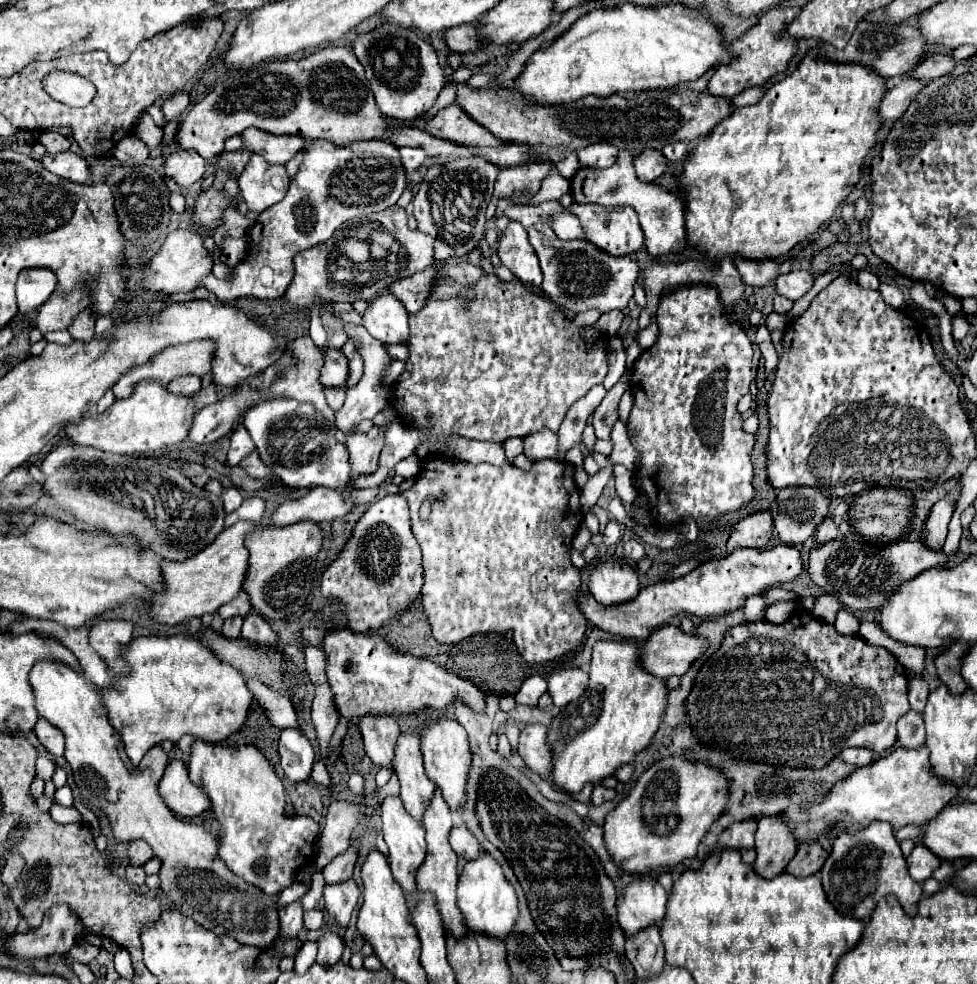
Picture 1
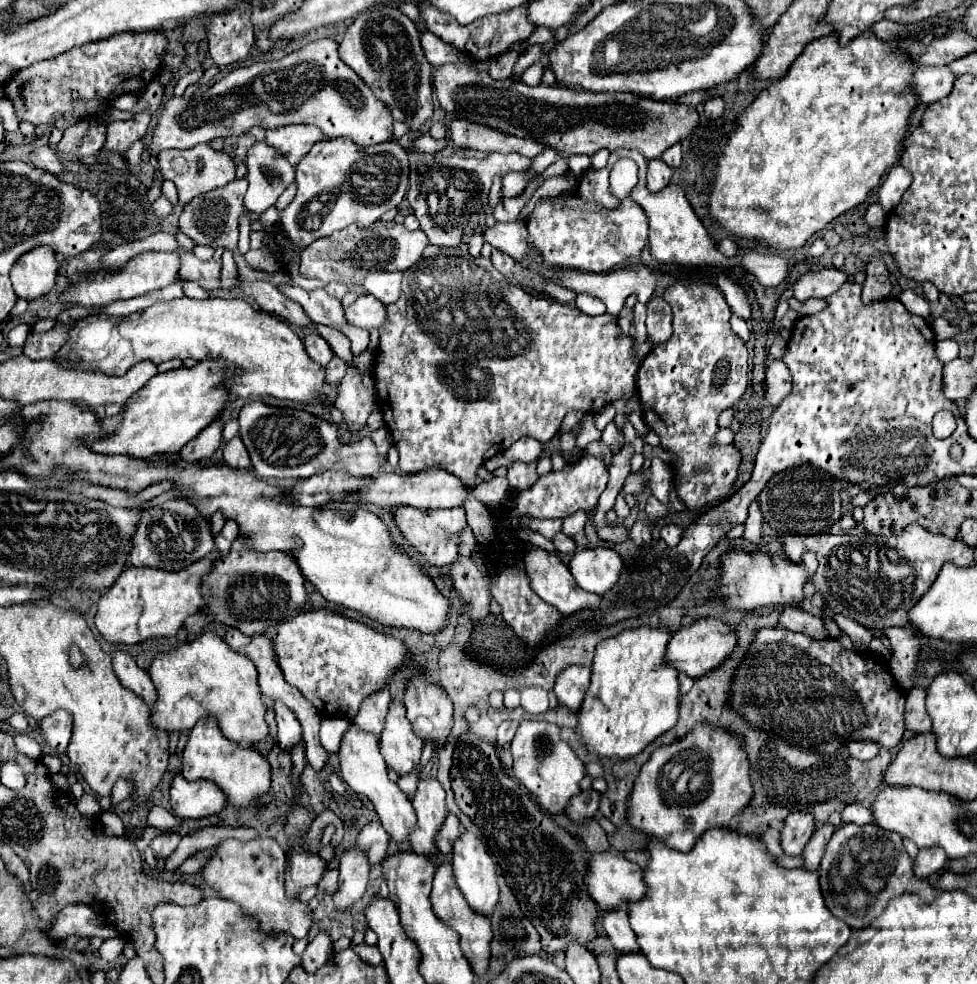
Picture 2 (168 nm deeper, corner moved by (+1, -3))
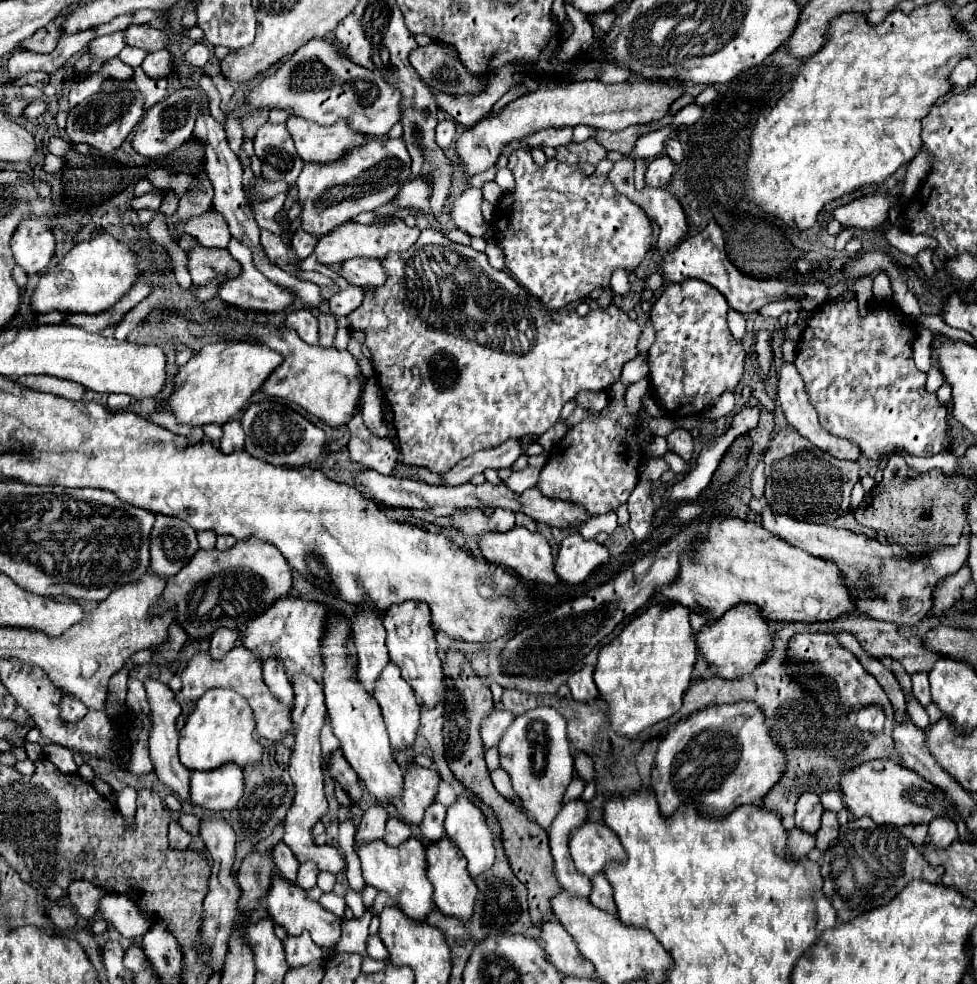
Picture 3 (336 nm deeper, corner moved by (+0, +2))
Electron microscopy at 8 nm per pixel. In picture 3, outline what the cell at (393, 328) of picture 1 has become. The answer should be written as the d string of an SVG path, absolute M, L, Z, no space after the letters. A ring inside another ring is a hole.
M347 286L345 290L339 290L337 294L333 294L327 304L331 308L331 314L335 316L347 316L349 312L353 312L363 300L363 290L357 286Z

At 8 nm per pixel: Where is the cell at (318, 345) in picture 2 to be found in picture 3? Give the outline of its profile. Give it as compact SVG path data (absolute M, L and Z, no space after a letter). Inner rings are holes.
M295 310L287 316L285 320L287 328L297 330L297 334L307 342L307 344L319 344L319 334L317 334L317 318L311 314L311 310Z

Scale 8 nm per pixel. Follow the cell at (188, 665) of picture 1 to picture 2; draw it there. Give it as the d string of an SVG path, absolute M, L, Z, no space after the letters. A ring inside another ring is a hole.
M206 631L192 643L180 643L168 653L158 653L148 675L156 689L156 701L150 707L150 719L156 731L186 733L198 719L210 715L222 733L242 747L250 747L268 735L264 721L266 705L258 689L254 663L246 655L232 651L216 633Z

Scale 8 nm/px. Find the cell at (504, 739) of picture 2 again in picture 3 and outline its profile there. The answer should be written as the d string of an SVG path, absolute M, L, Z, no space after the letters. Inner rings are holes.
M493 710L487 718L481 722L481 740L485 748L493 748L497 744L497 738L501 738L501 732L505 732L505 726L513 722L513 714L507 710Z

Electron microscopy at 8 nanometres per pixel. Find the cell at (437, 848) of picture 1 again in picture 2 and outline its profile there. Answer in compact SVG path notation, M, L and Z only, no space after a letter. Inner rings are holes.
M422 777L418 781L418 791L412 799L412 805L416 809L416 827L412 831L412 851L416 855L424 855L430 859L436 859L438 847L436 847L436 835L444 825L446 819L446 793L442 785L432 777Z

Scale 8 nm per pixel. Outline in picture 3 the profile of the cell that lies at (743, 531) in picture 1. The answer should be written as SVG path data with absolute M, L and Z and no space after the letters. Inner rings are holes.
M759 460L757 466L753 468L753 474L751 474L751 492L755 498L763 496L763 488L765 488L765 474L763 474L763 462Z

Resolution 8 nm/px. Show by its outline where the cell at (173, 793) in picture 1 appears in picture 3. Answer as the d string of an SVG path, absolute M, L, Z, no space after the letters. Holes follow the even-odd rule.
M227 762L209 772L191 774L191 800L207 810L233 810L245 788L243 768Z

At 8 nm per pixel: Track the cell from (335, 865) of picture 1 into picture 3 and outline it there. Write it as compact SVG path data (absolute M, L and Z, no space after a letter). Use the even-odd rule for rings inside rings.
M389 818L383 840L385 840L389 846L399 846L401 842L409 840L411 834L413 834L413 832L411 832L411 826L409 826L409 824L405 824L405 822L399 820L399 818Z

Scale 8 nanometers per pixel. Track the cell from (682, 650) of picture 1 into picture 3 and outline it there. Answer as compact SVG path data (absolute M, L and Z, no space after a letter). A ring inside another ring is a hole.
M737 604L723 618L707 624L699 634L695 634L699 652L709 660L713 672L725 678L741 678L749 674L755 666L769 658L773 650L773 628L767 618L761 616L761 610L753 604Z

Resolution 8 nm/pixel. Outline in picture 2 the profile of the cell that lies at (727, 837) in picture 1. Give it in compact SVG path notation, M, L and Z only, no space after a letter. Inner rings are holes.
M774 825L774 827L768 827L762 835L760 835L760 841L764 845L764 849L774 855L774 857L780 857L782 851L780 851L780 845L778 845L778 831L780 831L780 825Z

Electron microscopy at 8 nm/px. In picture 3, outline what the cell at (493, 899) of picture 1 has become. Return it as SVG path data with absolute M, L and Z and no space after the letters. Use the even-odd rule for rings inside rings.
M457 796L455 802L447 808L445 832L467 858L471 876L489 870L495 860L495 836L477 804L465 796Z

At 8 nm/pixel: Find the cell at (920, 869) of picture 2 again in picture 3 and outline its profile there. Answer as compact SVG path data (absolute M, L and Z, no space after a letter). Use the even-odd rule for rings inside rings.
M937 816L937 818L933 818L933 822L929 822L927 840L931 844L935 844L937 848L949 846L955 838L957 838L957 826L955 826L955 822L951 818Z

